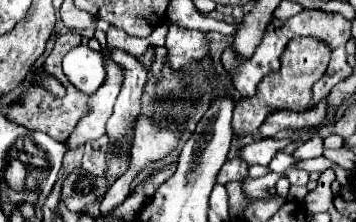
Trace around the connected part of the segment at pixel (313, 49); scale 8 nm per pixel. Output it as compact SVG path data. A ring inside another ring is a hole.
M295 37L287 43L285 51L281 53L281 69L269 73L257 85L255 97L247 97L237 101L233 111L233 131L239 135L247 135L259 129L271 111L277 109L291 109L291 111L307 111L311 101L311 85L325 75L329 63L329 49L315 41L313 37Z

